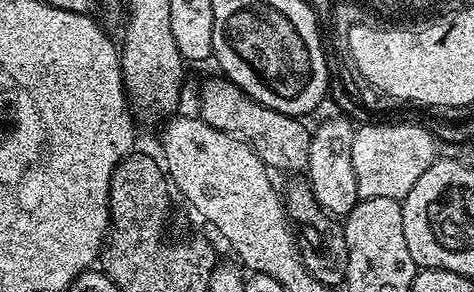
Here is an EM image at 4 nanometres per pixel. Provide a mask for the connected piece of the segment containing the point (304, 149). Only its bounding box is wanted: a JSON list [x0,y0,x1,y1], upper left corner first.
[199,75,313,174]

